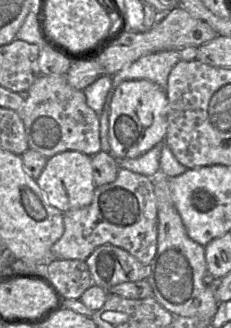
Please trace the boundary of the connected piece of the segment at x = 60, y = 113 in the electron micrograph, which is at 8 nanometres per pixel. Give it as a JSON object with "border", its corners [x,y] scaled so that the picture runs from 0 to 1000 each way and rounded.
{"border":[[[173,229],[69,341],[104,378],[126,454],[199,482],[290,457],[381,476],[437,460],[429,351],[381,323],[364,280],[316,268],[281,229]]]}

